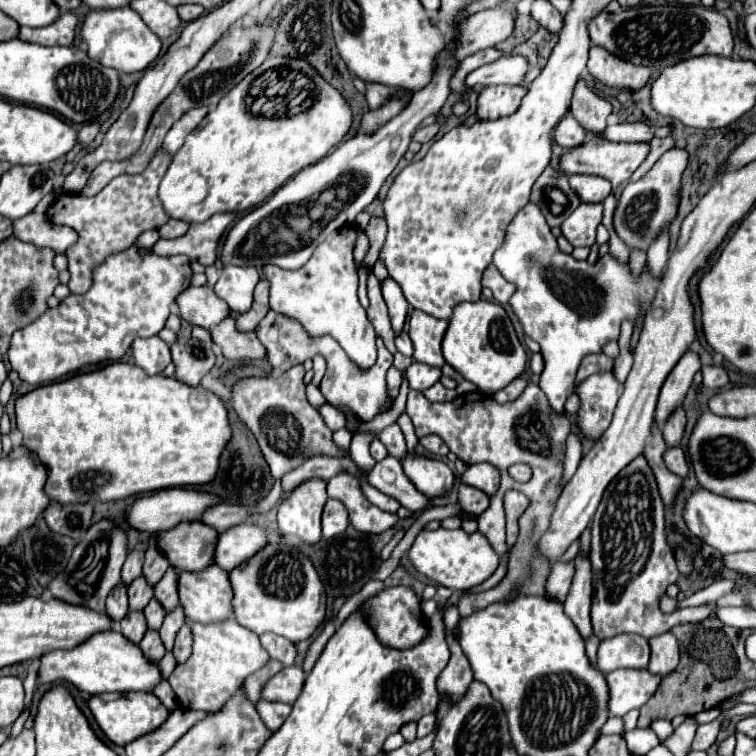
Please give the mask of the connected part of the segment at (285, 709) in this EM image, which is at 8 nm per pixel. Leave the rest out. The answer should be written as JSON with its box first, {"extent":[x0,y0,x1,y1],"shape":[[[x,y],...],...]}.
{"extent":[257,701,291,731],"shape":[[[259,701],[257,703],[257,711],[263,719],[263,723],[271,729],[271,731],[277,731],[283,721],[289,717],[291,713],[291,707],[287,703],[273,703],[273,701]]]}

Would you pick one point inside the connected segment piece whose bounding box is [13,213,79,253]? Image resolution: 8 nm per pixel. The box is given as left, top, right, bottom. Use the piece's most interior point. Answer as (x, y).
(34, 227)

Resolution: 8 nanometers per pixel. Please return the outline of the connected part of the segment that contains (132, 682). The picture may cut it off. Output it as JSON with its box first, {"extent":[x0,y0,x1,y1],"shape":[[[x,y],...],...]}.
{"extent":[39,631,161,695],"shape":[[[119,631],[95,633],[85,645],[69,651],[53,651],[41,659],[39,681],[69,681],[79,691],[99,695],[99,693],[129,693],[129,691],[145,691],[151,693],[161,681],[161,669],[157,661],[151,661],[139,645],[129,641]]]}

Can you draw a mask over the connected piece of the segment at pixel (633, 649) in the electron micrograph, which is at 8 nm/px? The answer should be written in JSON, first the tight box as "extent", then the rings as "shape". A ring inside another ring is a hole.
{"extent":[597,635,651,673],"shape":[[[621,635],[621,637],[611,637],[609,641],[601,641],[599,653],[597,653],[597,669],[603,673],[615,671],[615,669],[647,669],[651,657],[649,641],[637,635]]]}

